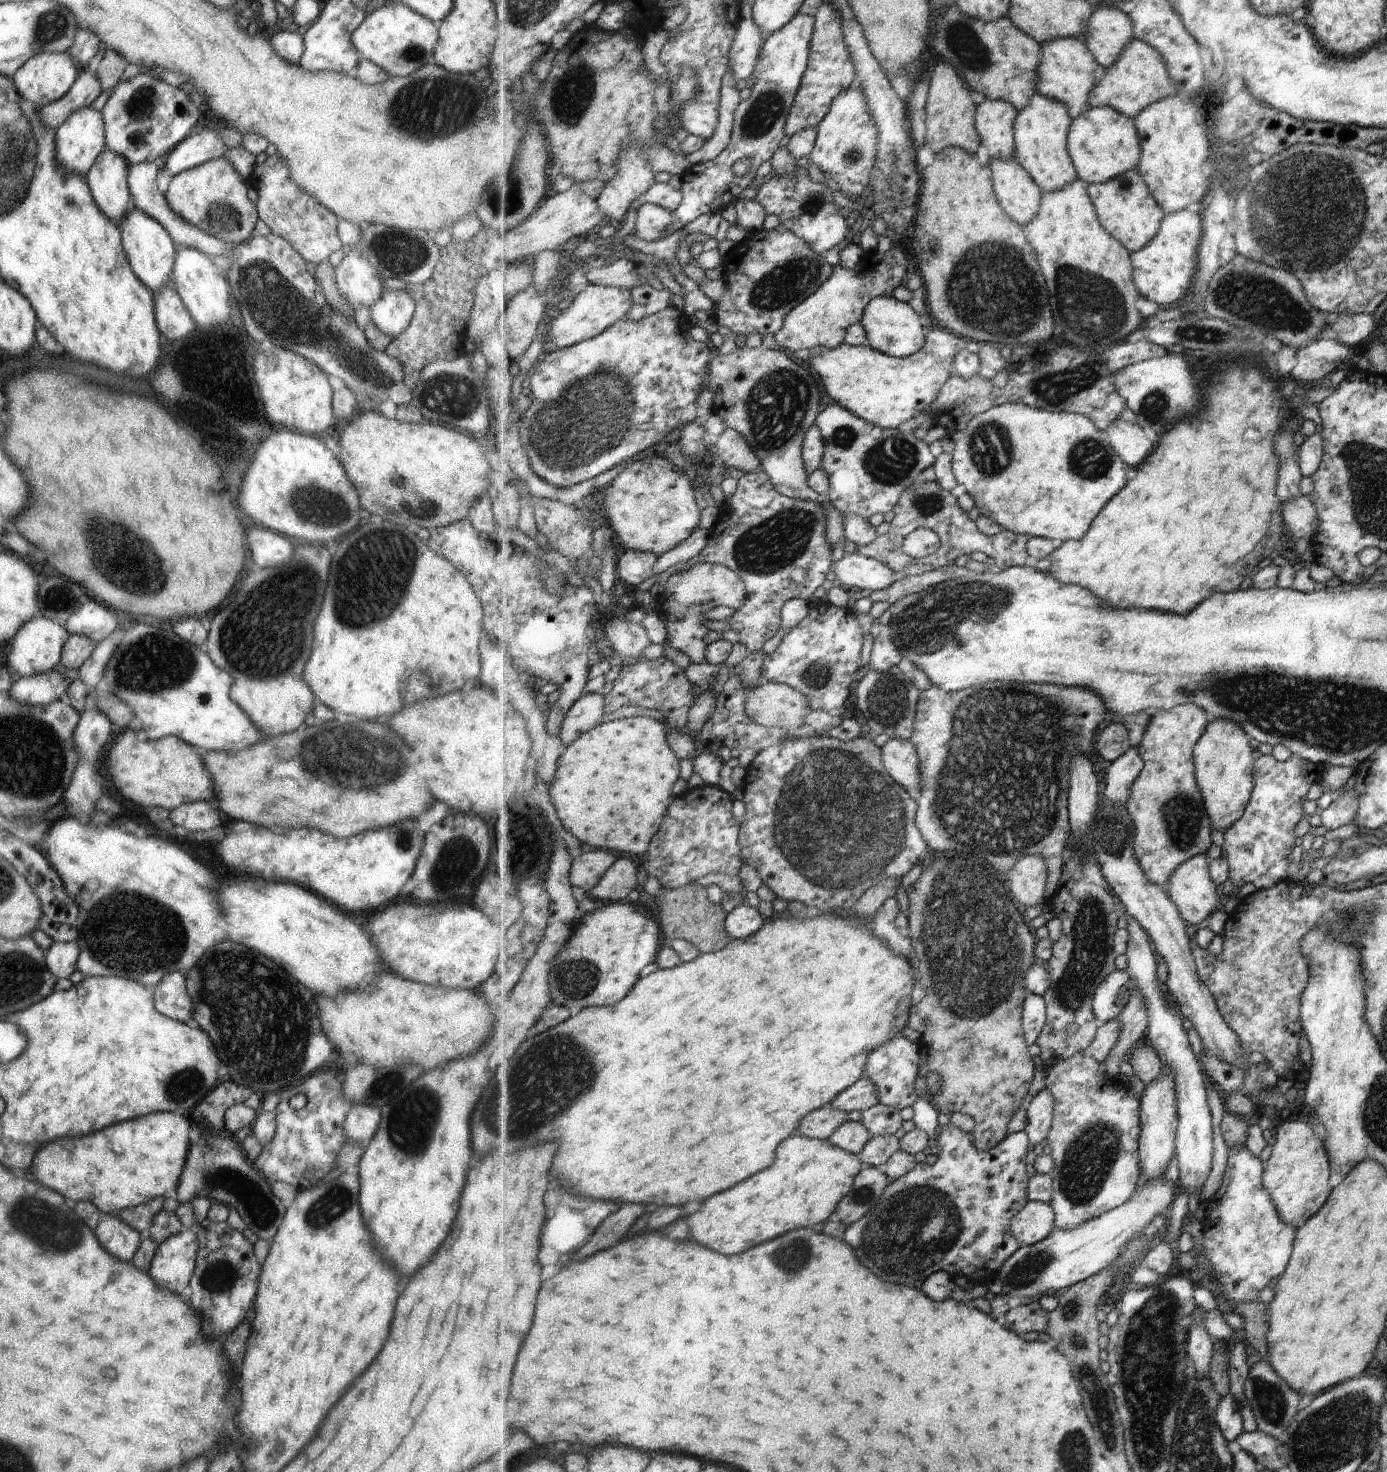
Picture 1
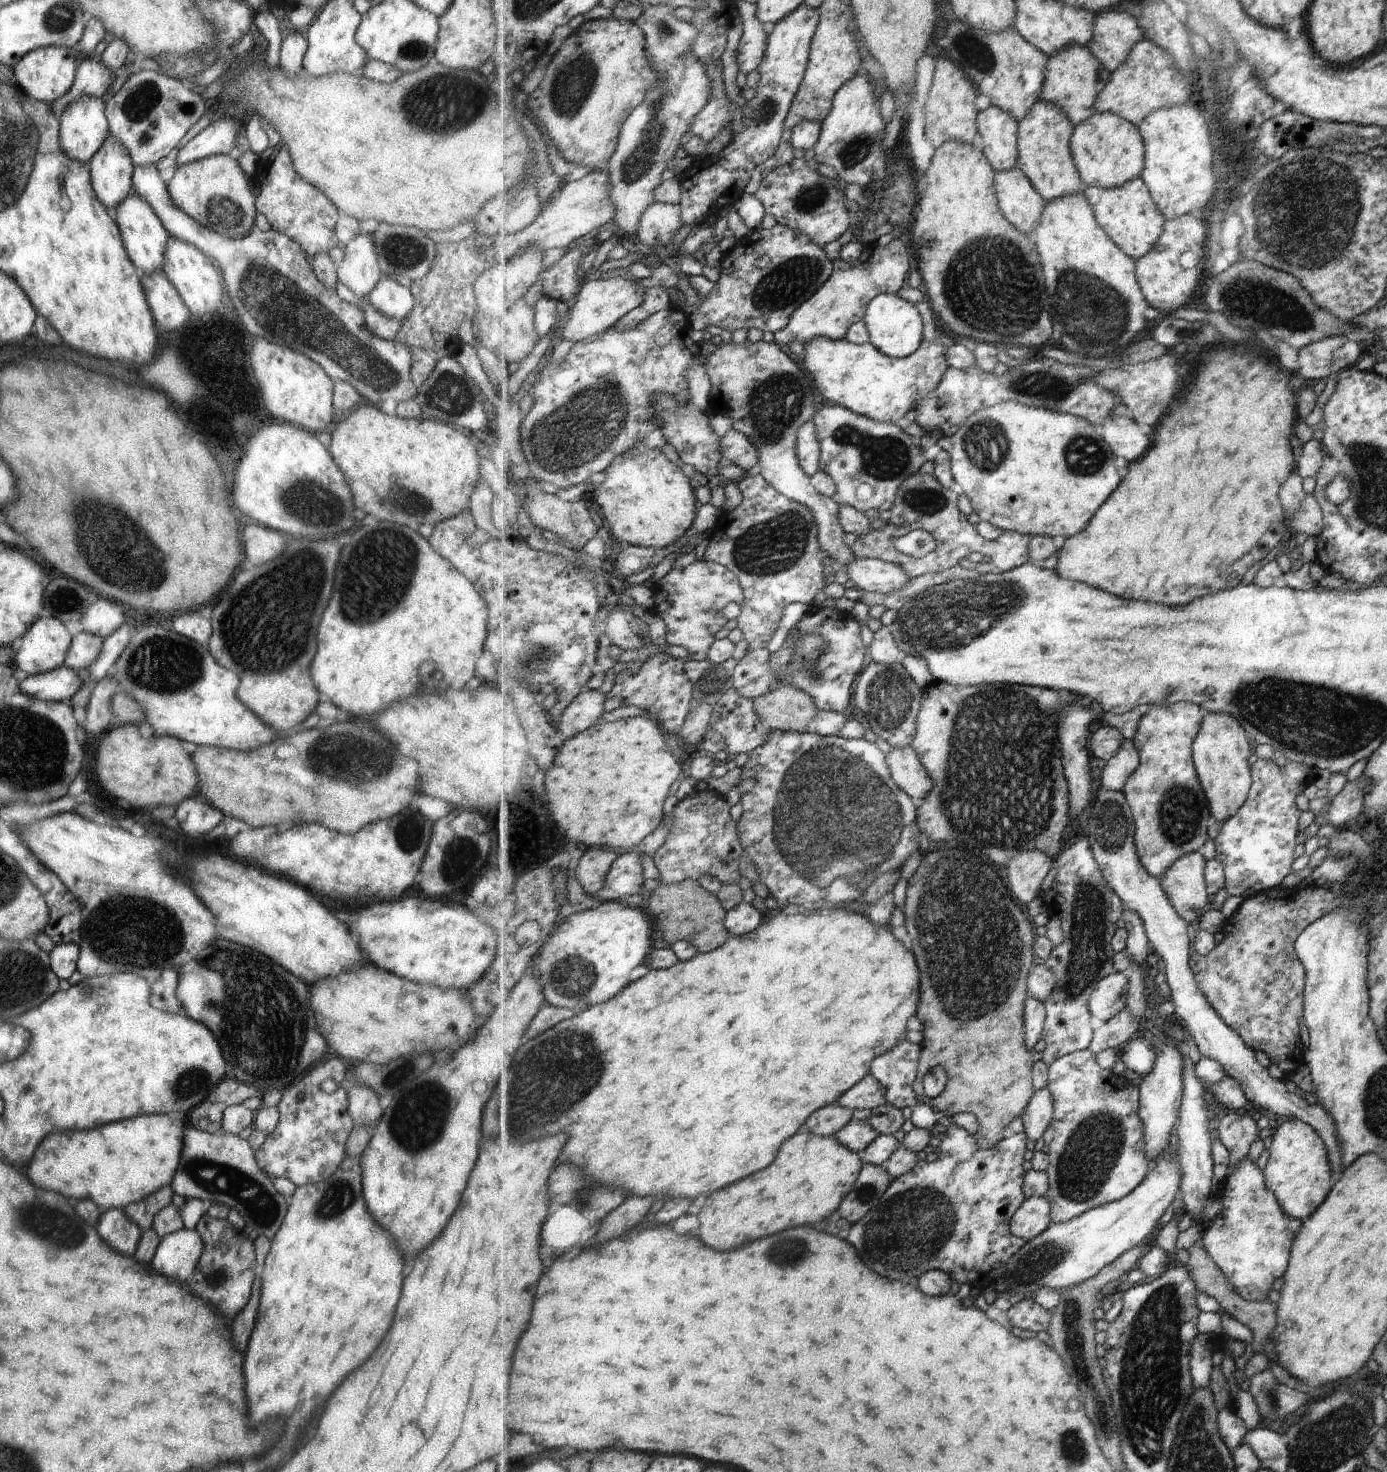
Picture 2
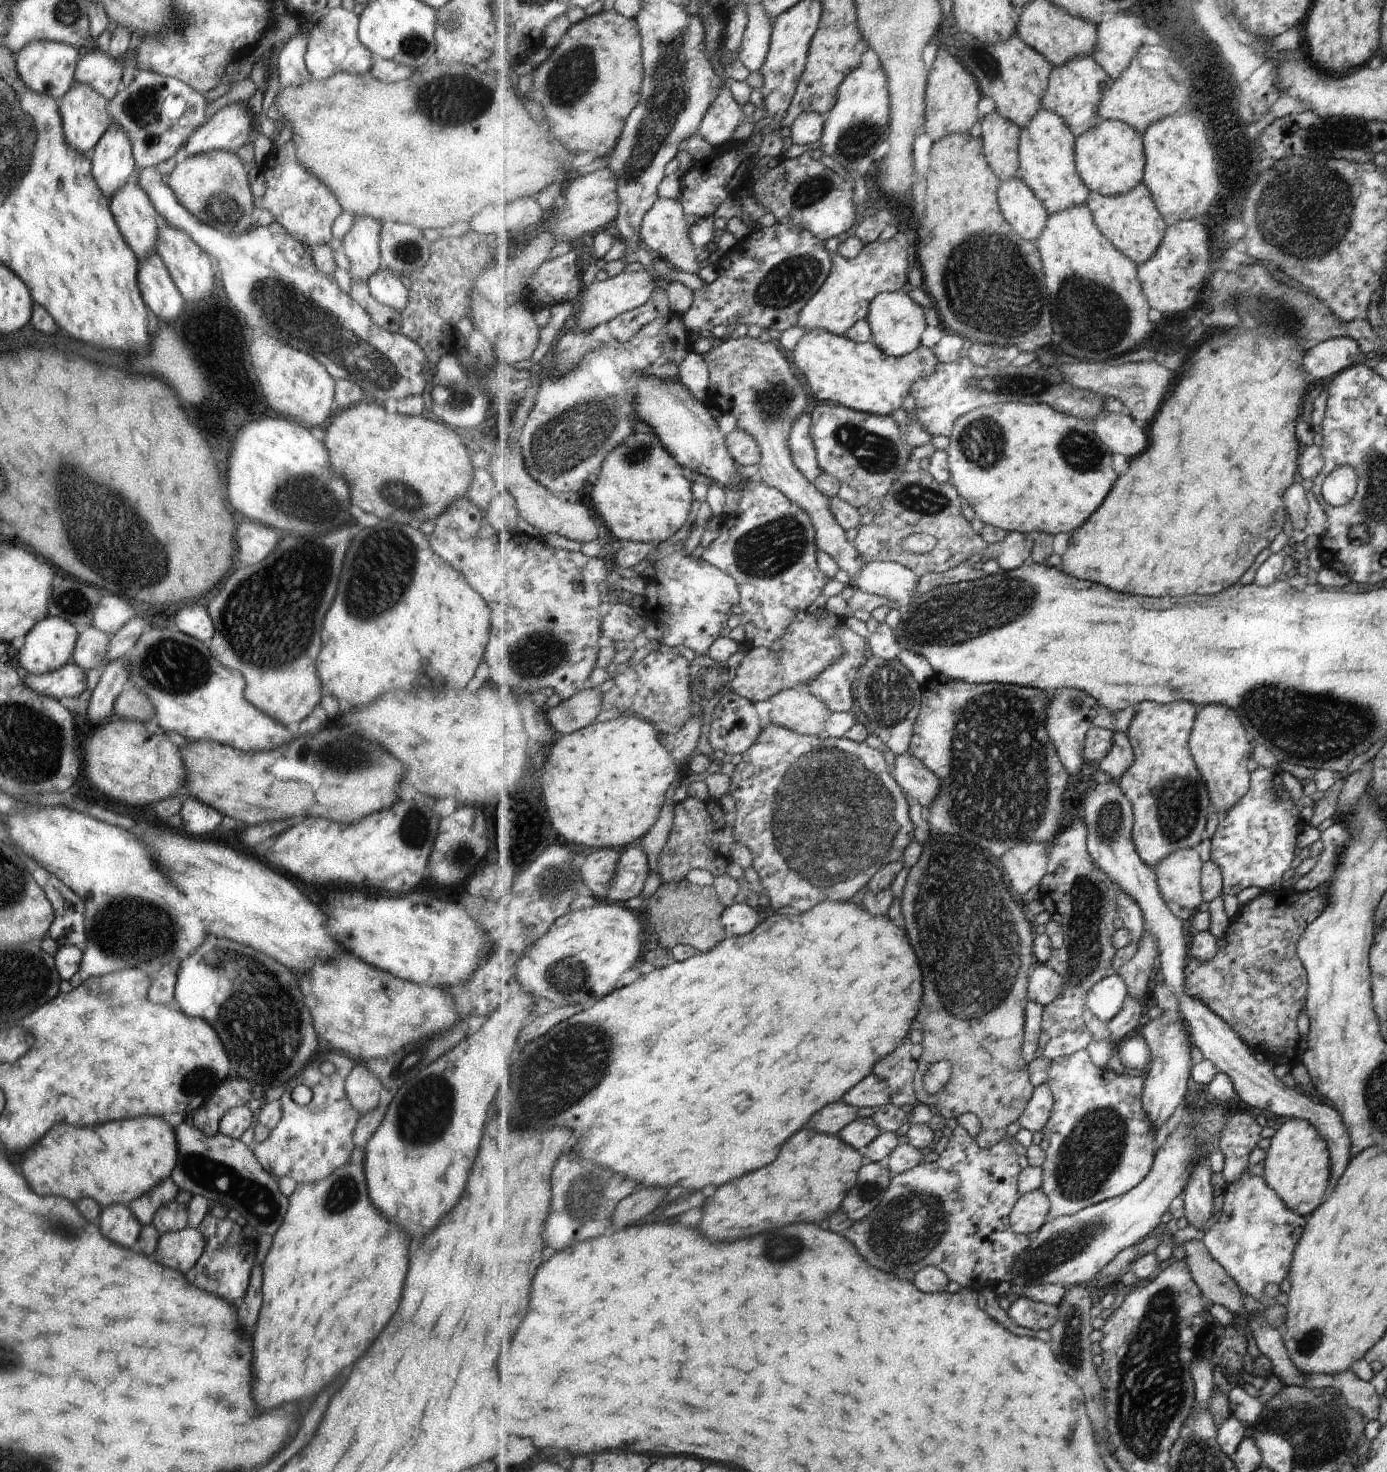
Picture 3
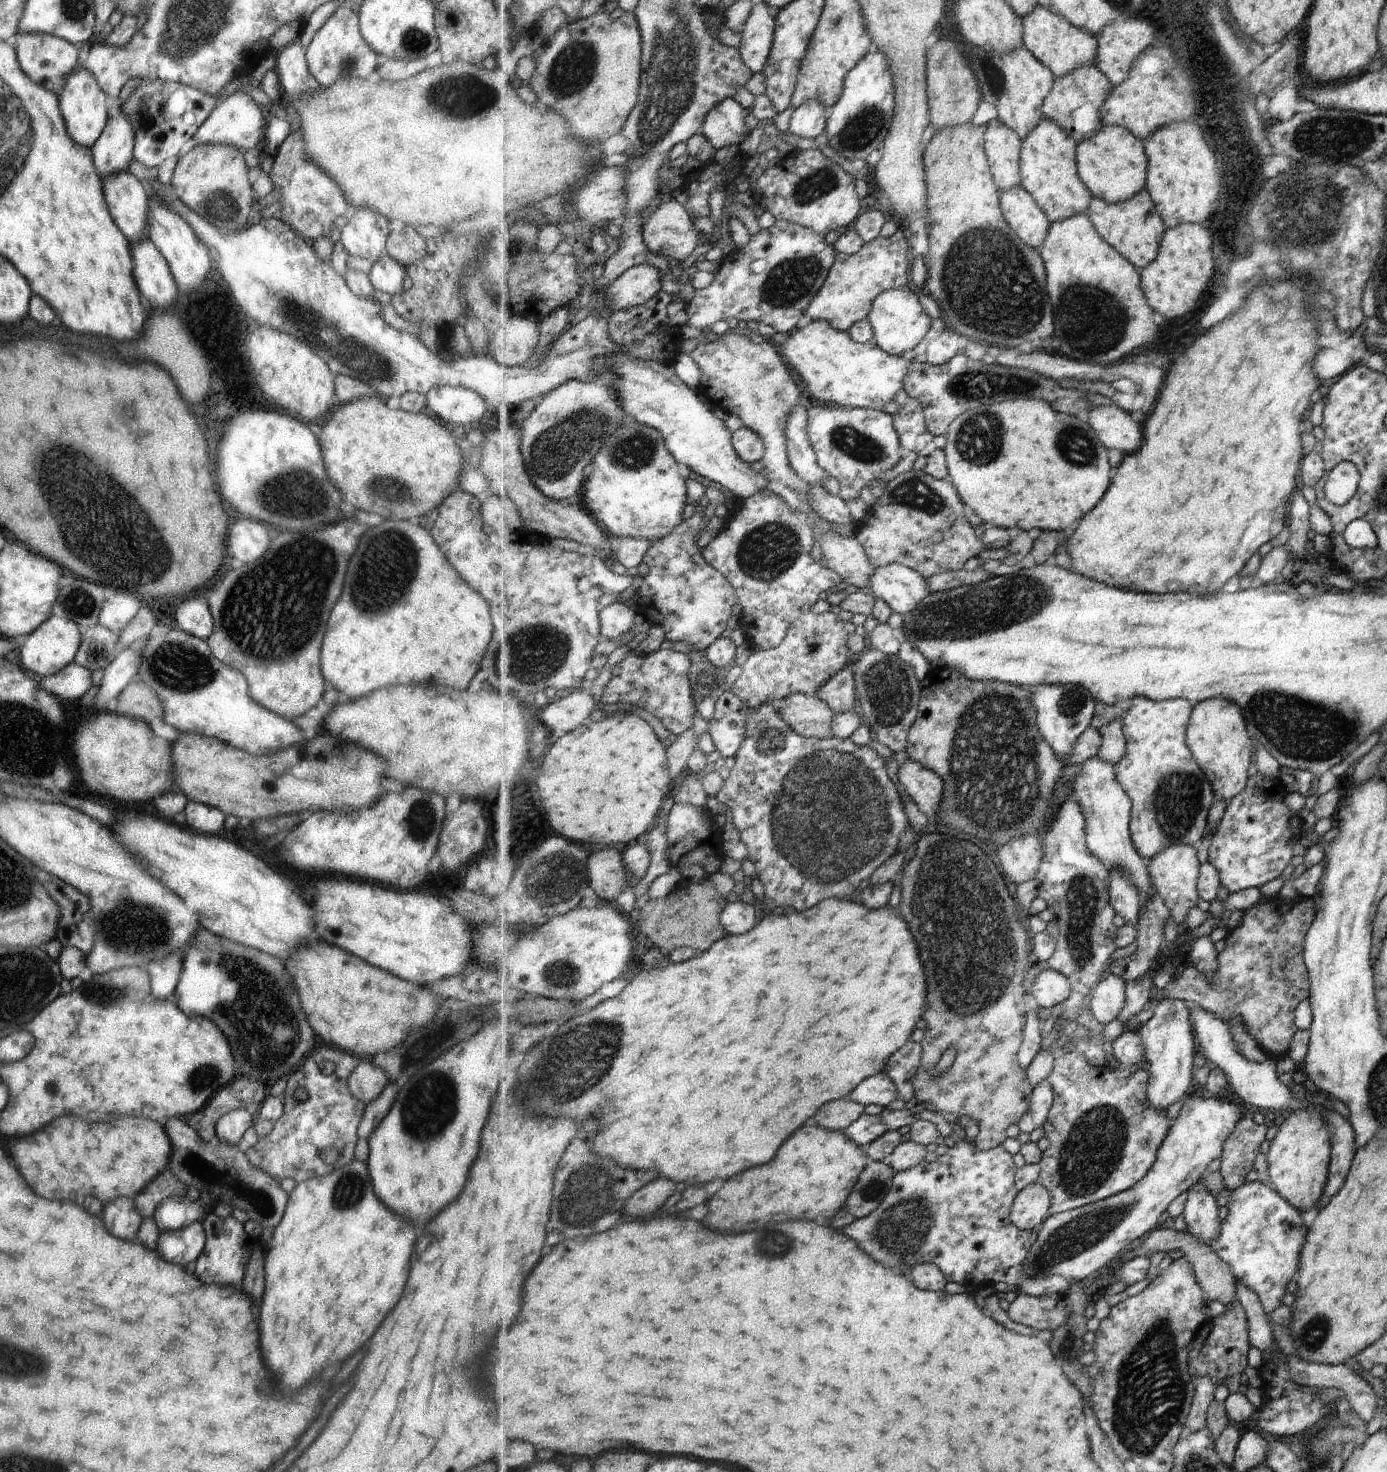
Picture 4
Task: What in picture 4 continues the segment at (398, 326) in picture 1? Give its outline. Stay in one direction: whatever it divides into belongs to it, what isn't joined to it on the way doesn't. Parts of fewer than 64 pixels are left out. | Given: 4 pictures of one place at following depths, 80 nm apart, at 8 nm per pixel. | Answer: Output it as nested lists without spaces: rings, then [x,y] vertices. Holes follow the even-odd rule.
[[[384,253],[368,273],[373,288],[389,294],[392,299],[400,296],[404,291],[403,282],[406,275],[407,270],[402,268],[402,264],[396,264],[396,260],[388,258]]]

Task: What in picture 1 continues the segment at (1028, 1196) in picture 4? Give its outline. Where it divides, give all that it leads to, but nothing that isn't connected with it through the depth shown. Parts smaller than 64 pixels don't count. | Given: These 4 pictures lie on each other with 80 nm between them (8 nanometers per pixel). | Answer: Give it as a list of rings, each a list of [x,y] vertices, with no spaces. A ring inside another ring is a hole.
[[[1030,1201],[1013,1220],[1013,1231],[1025,1245],[1045,1241],[1057,1228],[1057,1214],[1052,1203]]]

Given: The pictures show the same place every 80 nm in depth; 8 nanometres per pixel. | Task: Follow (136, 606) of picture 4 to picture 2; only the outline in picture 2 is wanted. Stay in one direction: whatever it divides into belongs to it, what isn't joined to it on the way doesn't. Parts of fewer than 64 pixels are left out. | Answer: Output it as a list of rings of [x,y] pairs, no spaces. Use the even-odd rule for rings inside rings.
[[[100,597],[93,606],[89,607],[86,615],[79,622],[85,632],[97,635],[104,640],[127,621],[121,603],[107,597]]]

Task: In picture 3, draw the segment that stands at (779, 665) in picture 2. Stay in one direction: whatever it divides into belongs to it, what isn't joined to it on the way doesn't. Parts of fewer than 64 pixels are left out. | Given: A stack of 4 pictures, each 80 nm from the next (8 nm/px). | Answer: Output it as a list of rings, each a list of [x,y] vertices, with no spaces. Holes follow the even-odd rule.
[[[840,618],[840,628],[836,630],[836,636],[842,640],[845,648],[843,656],[838,658],[837,663],[822,672],[814,682],[808,684],[807,690],[820,698],[832,712],[850,712],[856,706],[857,697],[854,696],[854,682],[858,680],[858,670],[864,668],[868,662],[870,651],[868,650],[868,640],[862,638],[858,632],[854,632],[848,627],[847,622]]]

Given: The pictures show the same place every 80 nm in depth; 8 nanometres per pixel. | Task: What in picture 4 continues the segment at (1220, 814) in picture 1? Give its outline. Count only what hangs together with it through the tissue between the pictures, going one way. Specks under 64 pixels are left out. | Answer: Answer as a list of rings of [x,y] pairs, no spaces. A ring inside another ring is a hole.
[[[1212,698],[1202,701],[1194,709],[1188,740],[1202,768],[1207,772],[1216,793],[1228,803],[1249,786],[1250,768],[1254,760],[1254,740],[1248,734],[1248,723],[1243,708],[1226,698]]]

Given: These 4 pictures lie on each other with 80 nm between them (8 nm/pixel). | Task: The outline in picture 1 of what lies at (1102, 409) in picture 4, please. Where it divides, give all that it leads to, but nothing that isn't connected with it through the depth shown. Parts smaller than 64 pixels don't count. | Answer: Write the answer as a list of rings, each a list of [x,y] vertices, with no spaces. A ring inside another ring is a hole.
[[[1118,419],[1108,432],[1111,443],[1124,458],[1126,464],[1138,468],[1140,464],[1146,462],[1146,458],[1154,452],[1154,442],[1146,436],[1144,428],[1138,423],[1132,423],[1123,419]]]

